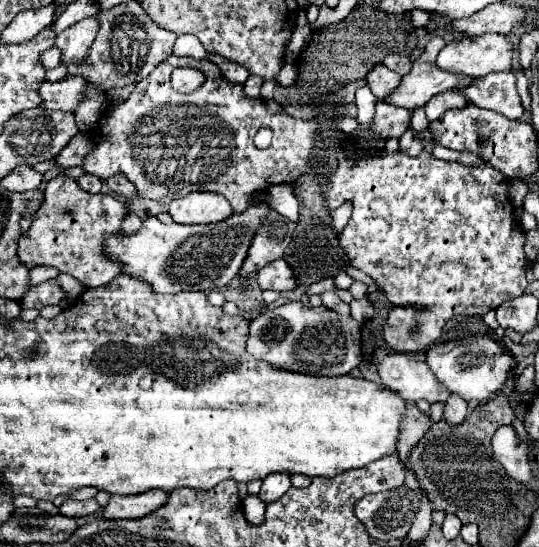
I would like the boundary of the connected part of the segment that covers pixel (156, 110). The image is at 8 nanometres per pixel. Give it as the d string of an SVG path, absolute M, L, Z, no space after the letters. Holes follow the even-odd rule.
M169 56L165 62L161 62L147 78L135 84L133 94L119 104L113 104L107 114L103 114L93 130L93 150L89 156L83 158L81 168L89 174L99 176L101 180L107 180L113 174L123 174L129 178L141 198L157 200L163 204L169 204L175 198L183 198L191 192L217 192L225 196L233 212L243 212L249 202L247 196L251 192L267 190L273 184L295 184L299 182L301 170L309 172L307 160L311 158L313 138L319 126L311 120L295 120L287 112L269 114L261 100L251 100L245 96L241 84L231 84L219 70L217 64L209 60L197 60L197 58L177 58ZM179 66L193 66L201 68L201 72L207 76L205 84L195 90L193 94L179 94L171 88L169 76ZM261 126L269 126L273 130L273 142L269 148L257 148L253 144L253 138Z

